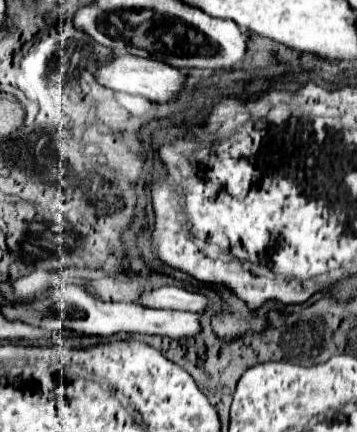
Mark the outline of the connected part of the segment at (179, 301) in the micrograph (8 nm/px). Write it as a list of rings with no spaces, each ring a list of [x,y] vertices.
[[[165,286],[157,290],[147,290],[137,300],[139,306],[145,308],[173,308],[173,310],[187,310],[187,312],[201,312],[207,304],[207,298],[197,292],[189,292],[177,286]]]

